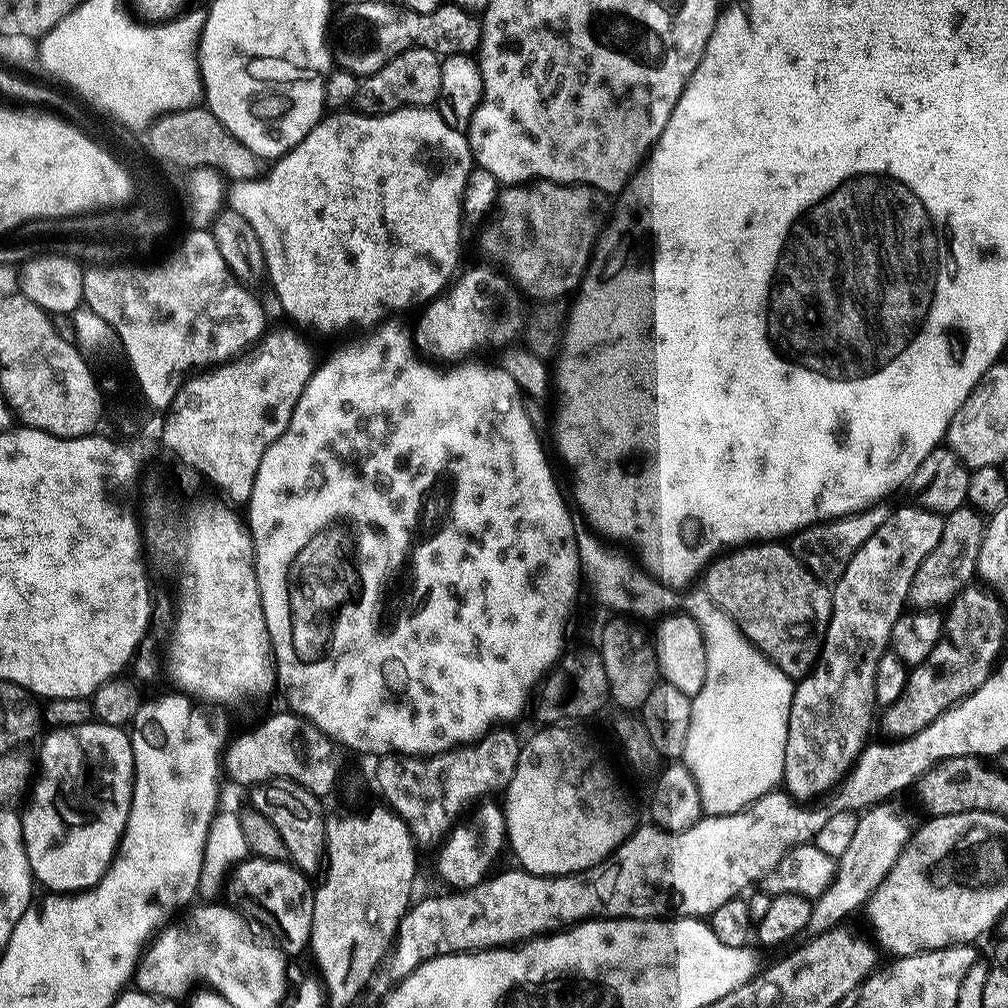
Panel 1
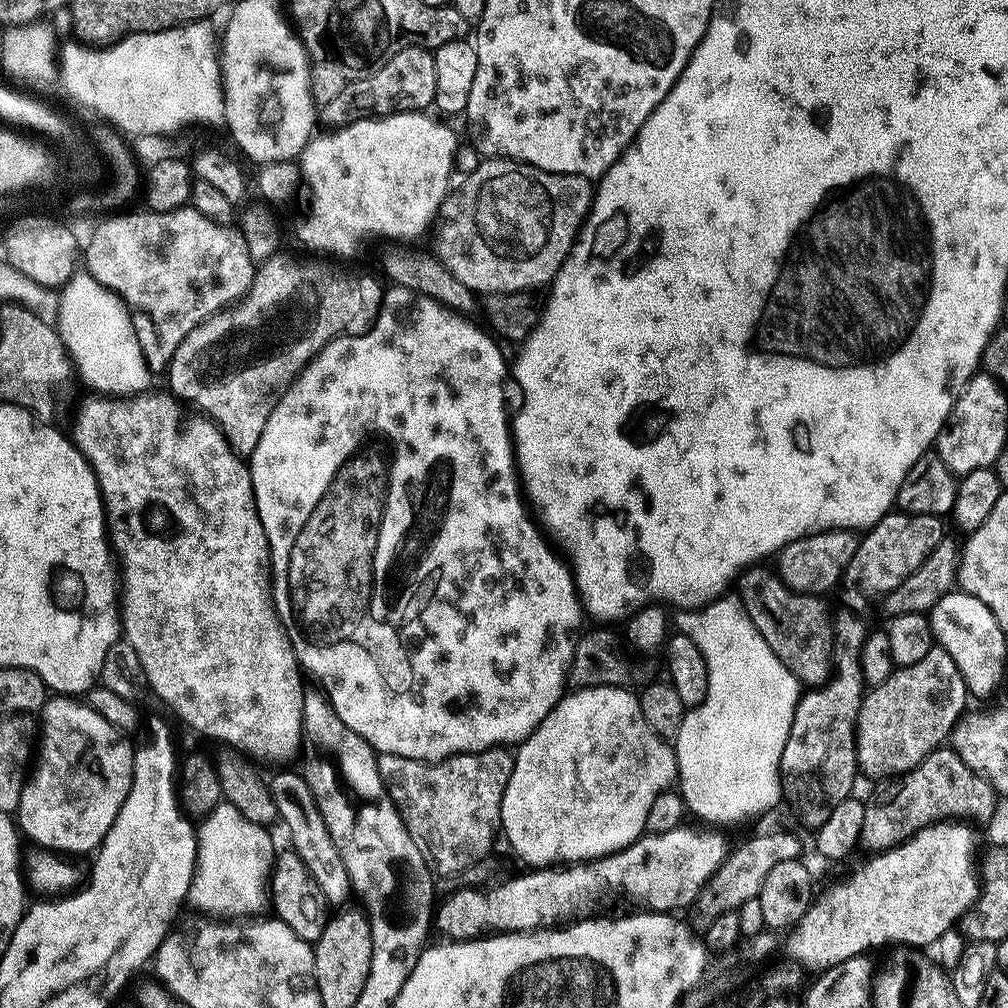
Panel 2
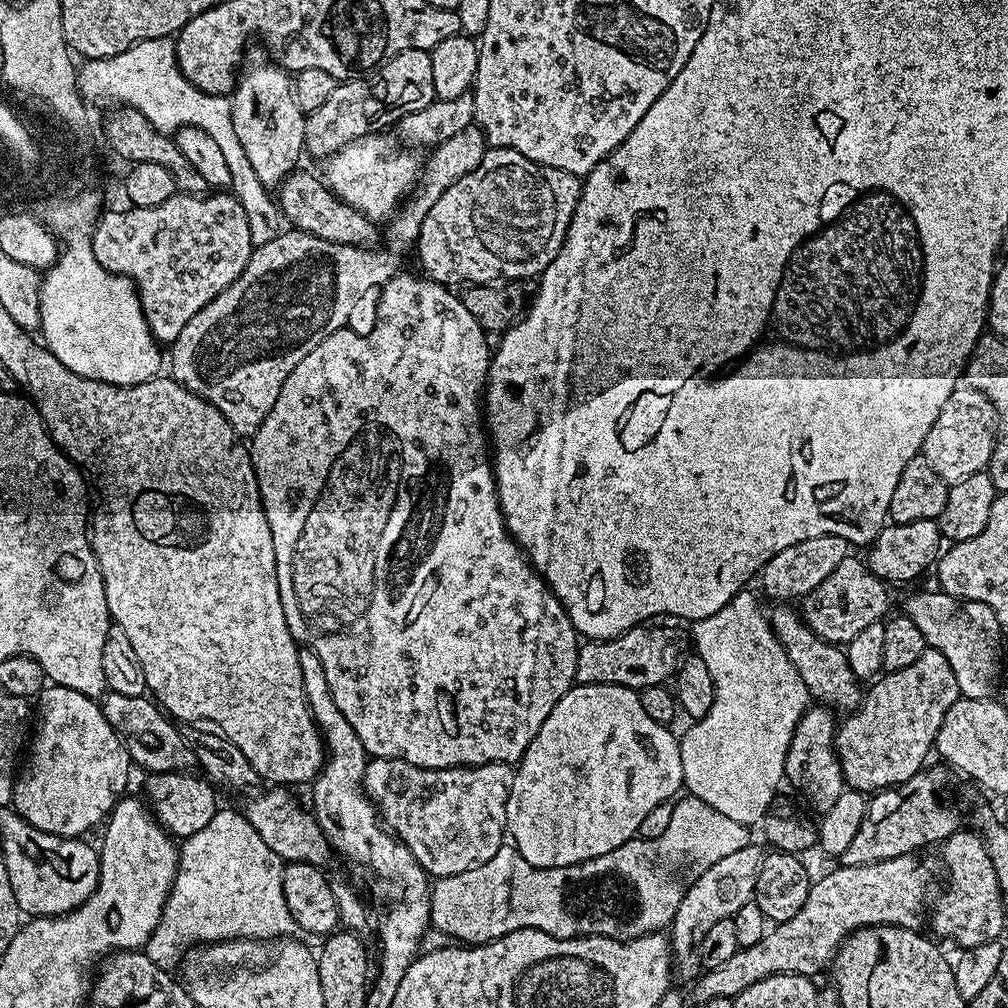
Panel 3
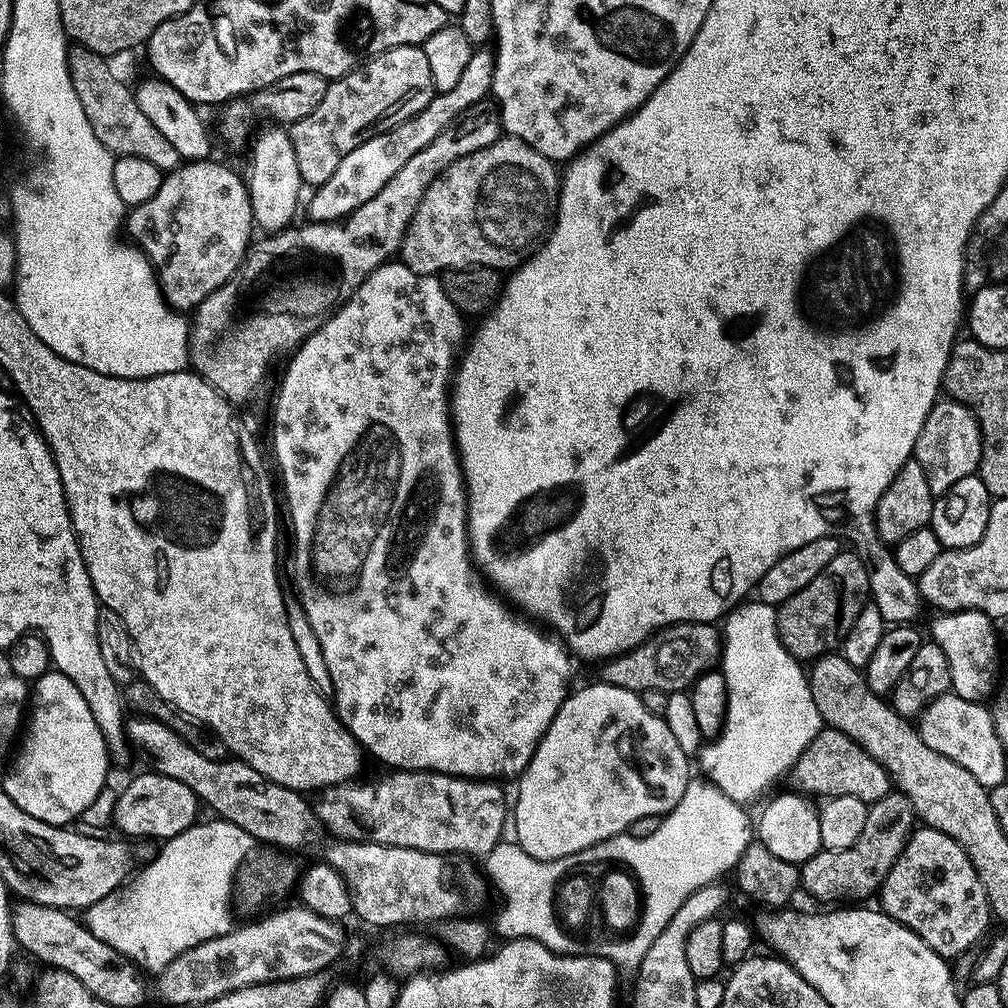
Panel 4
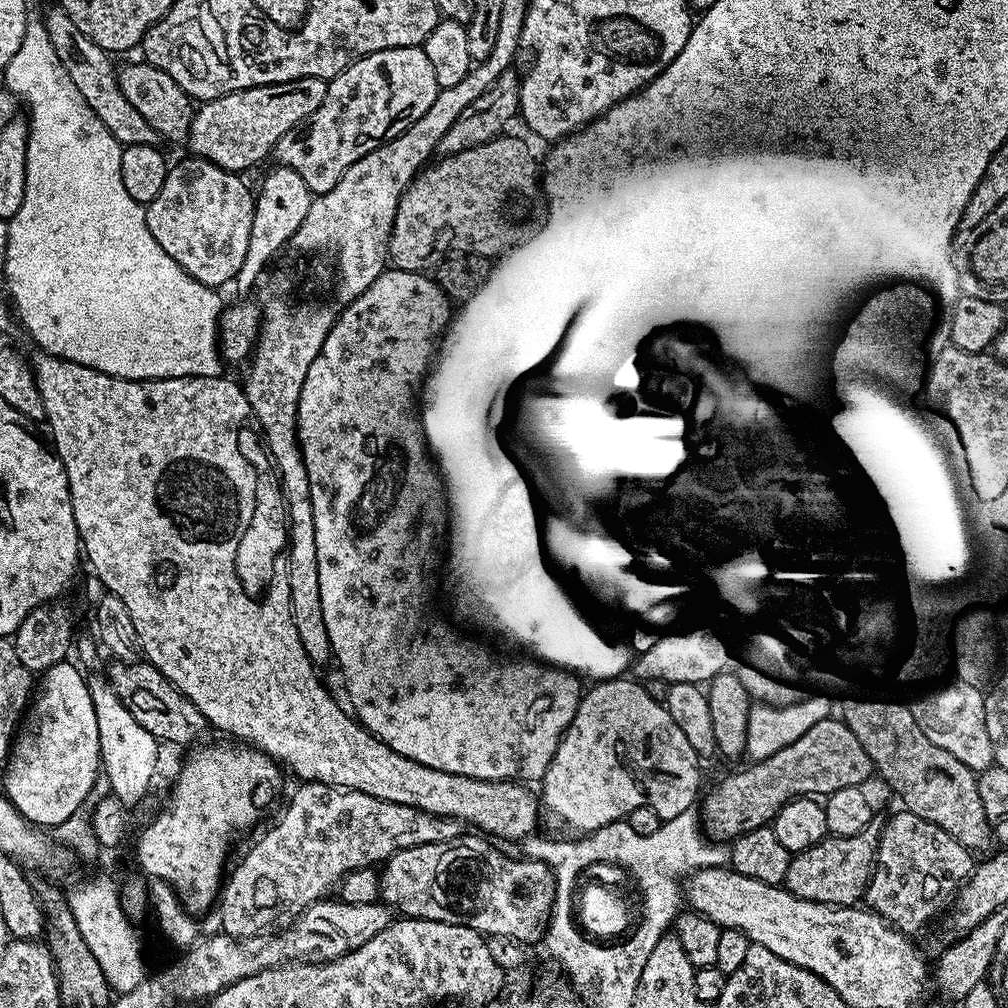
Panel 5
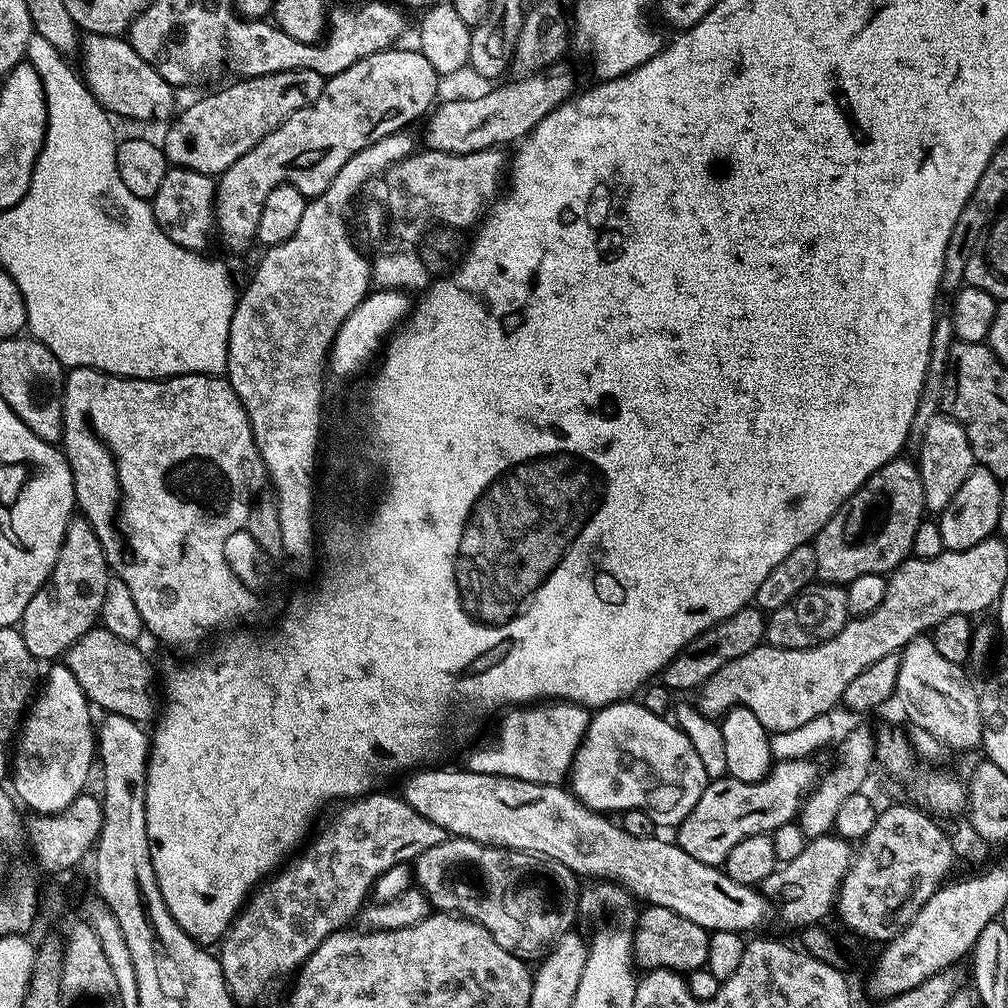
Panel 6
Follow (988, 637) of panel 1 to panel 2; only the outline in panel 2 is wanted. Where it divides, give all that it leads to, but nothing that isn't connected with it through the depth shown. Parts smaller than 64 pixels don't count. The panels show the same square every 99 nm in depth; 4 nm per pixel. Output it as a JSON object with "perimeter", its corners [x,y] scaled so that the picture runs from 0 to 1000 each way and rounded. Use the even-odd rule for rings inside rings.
{"perimeter":[[[926,641],[907,661],[890,662],[875,681],[861,683],[853,698],[853,711],[849,713],[852,765],[861,770],[889,772],[895,764],[911,760],[918,748],[934,741],[943,731],[945,722],[957,709],[959,694],[962,688],[958,677],[946,653],[935,642]],[[884,683],[885,687],[881,687]],[[884,710],[890,710],[897,719],[893,722]]]}

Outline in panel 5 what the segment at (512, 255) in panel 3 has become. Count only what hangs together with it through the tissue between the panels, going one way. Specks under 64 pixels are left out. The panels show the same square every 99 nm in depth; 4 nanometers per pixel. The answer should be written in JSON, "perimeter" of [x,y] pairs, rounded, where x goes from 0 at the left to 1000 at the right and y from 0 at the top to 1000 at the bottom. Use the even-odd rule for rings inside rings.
{"perimeter":[[[497,133],[491,139],[475,143],[469,147],[463,147],[457,151],[452,151],[448,155],[438,154],[437,160],[426,162],[424,165],[414,171],[412,177],[409,178],[408,183],[402,188],[397,194],[397,199],[393,205],[393,221],[389,223],[389,237],[385,243],[385,258],[390,263],[404,270],[421,270],[426,264],[432,263],[438,256],[454,250],[469,250],[472,254],[479,254],[481,256],[491,256],[496,251],[507,246],[509,242],[513,241],[514,233],[512,229],[516,226],[516,221],[527,212],[532,206],[532,197],[537,197],[538,194],[538,167],[534,162],[534,155],[527,151],[518,140],[512,135],[504,135],[505,133]]]}

